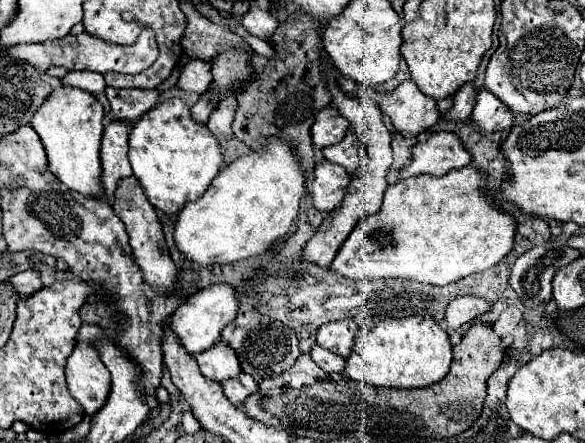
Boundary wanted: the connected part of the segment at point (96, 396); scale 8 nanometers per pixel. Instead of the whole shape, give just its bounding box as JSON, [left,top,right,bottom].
[65,342,111,415]

